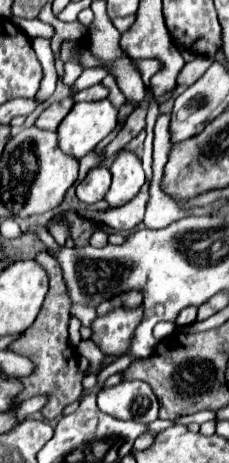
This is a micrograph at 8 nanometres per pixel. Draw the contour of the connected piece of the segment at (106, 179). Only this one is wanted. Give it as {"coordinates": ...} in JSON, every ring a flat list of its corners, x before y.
{"coordinates":[[92,168,88,176,78,184,76,194,86,204,100,202,110,188,110,172,108,168]]}

